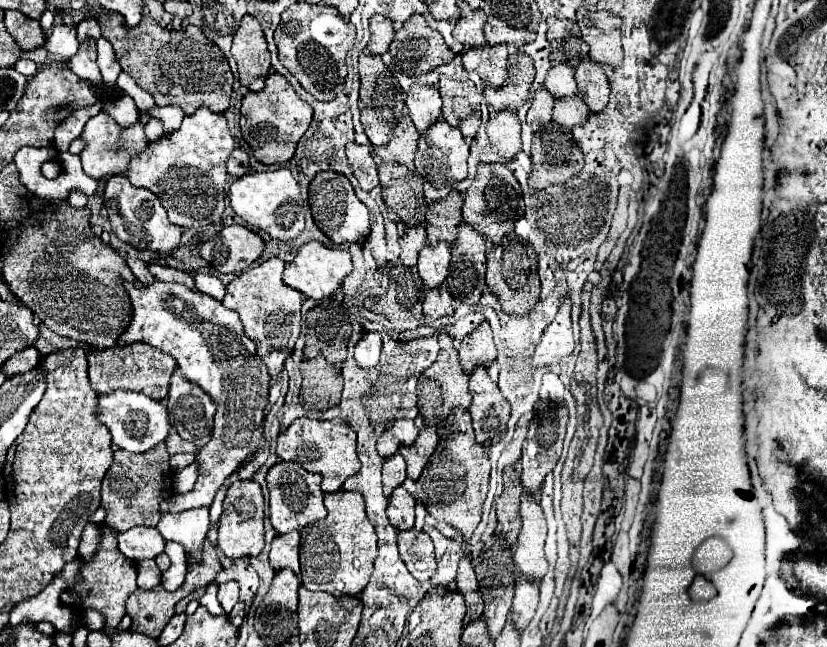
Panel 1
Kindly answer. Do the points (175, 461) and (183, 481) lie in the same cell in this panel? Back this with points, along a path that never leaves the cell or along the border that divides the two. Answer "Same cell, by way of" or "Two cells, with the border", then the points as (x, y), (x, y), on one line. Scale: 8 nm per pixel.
Two cells, with the border (175, 474), (178, 474), (178, 472), (181, 472), (182, 470), (184, 470), (184, 468), (187, 468), (188, 466), (190, 466), (190, 464), (196, 464)

